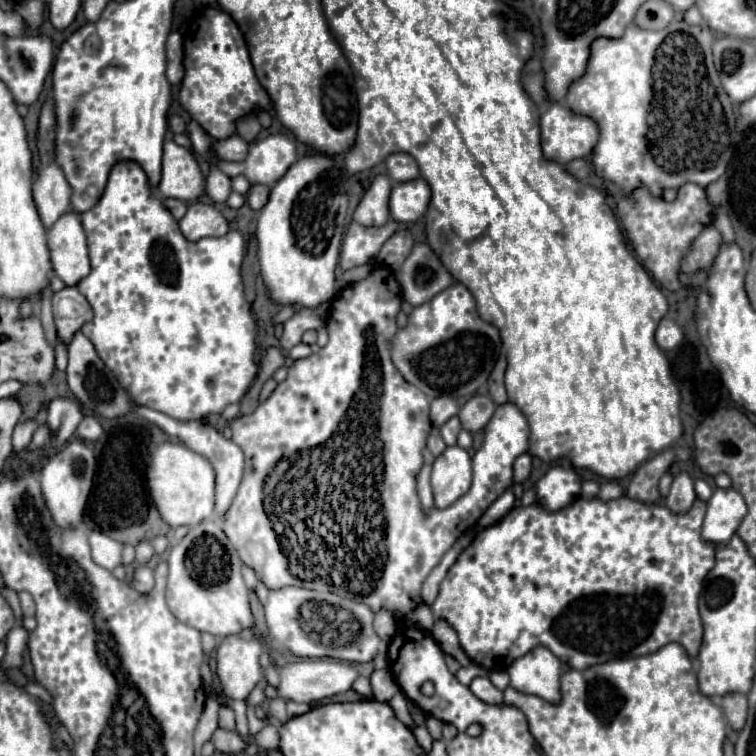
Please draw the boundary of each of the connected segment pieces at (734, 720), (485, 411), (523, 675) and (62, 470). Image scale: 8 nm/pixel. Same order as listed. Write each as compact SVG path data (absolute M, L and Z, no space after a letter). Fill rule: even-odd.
M730 692L726 696L722 696L720 706L724 710L724 716L730 724L732 730L742 730L744 722L746 722L746 710L748 710L748 702L746 702L746 694L738 694L738 692Z
M472 396L458 412L458 418L462 422L462 428L468 432L476 432L486 426L486 422L492 418L496 410L496 404L488 396Z
M544 646L532 648L508 668L510 686L524 694L536 694L548 702L560 702L560 660Z
M70 440L40 470L40 484L42 484L42 494L44 494L46 506L52 512L54 522L60 528L70 528L70 526L76 526L78 522L82 522L82 512L84 512L88 494L92 488L94 470L96 470L94 452L82 440Z

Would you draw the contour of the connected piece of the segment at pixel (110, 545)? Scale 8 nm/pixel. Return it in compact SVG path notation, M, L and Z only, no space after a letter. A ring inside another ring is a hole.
M90 532L88 540L92 548L92 558L98 566L106 570L114 570L116 566L122 566L122 544L120 542L100 532Z

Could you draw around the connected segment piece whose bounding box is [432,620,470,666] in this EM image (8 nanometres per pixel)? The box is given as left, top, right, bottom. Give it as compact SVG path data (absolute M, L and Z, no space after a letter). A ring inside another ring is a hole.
M438 620L432 628L432 636L434 640L440 644L440 648L452 656L454 660L460 662L460 666L470 666L470 658L464 654L464 650L460 648L460 642L458 642L458 636L456 632L444 622L444 620Z

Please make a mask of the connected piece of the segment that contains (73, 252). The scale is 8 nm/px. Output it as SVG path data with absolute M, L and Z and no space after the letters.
M66 212L54 222L48 230L48 248L52 270L66 286L76 286L90 272L86 234L76 212Z

